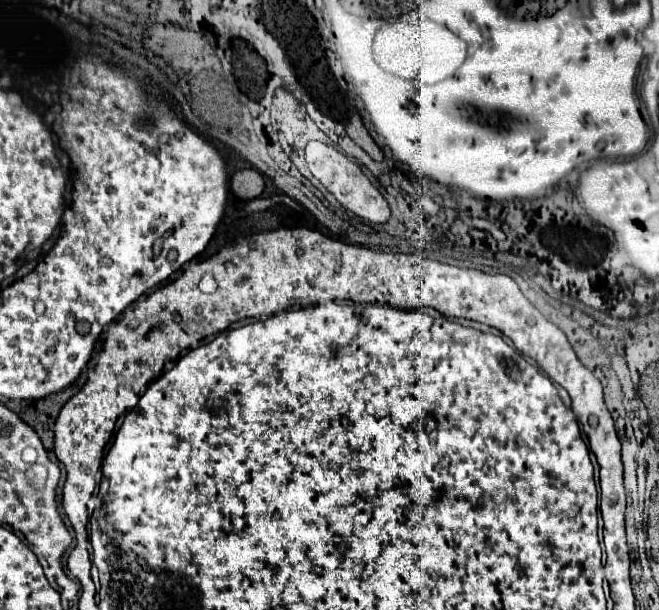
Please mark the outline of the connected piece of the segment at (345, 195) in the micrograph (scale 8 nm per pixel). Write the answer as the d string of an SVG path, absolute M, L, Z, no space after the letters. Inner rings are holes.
M309 142L307 148L305 148L305 160L307 160L307 166L311 170L311 174L347 208L351 210L353 214L369 220L369 222L377 222L377 224L383 224L389 220L389 204L387 200L381 196L381 192L369 182L369 178L363 174L363 170L351 160L347 158L343 152L339 152L337 148L329 146L329 144L323 144L323 142Z

